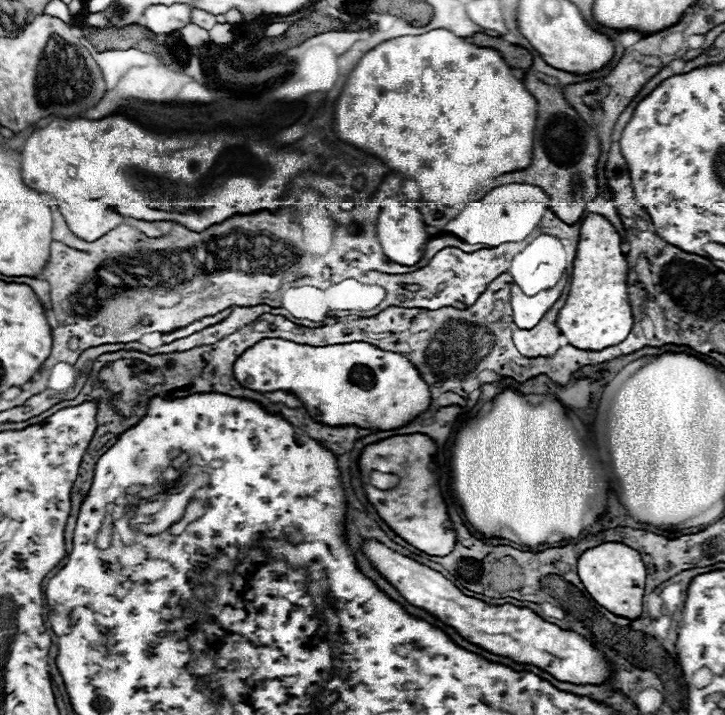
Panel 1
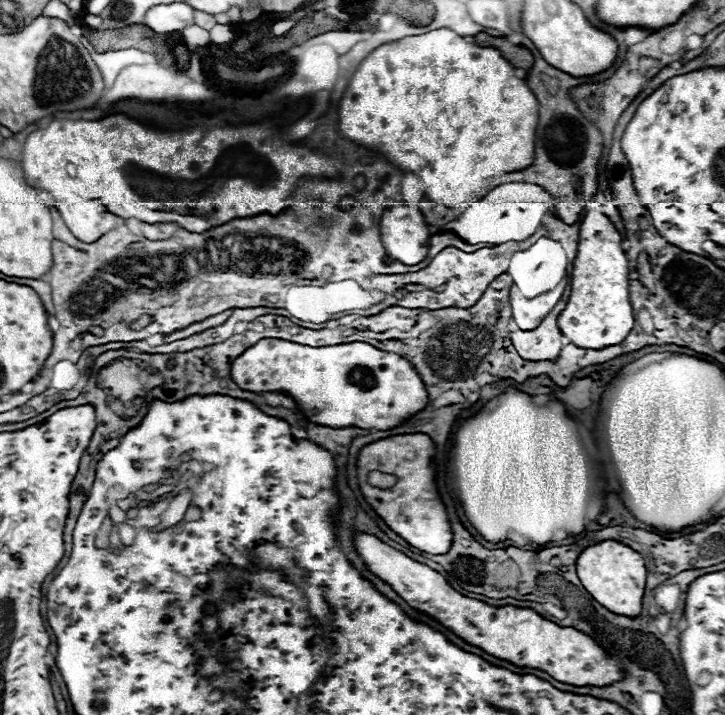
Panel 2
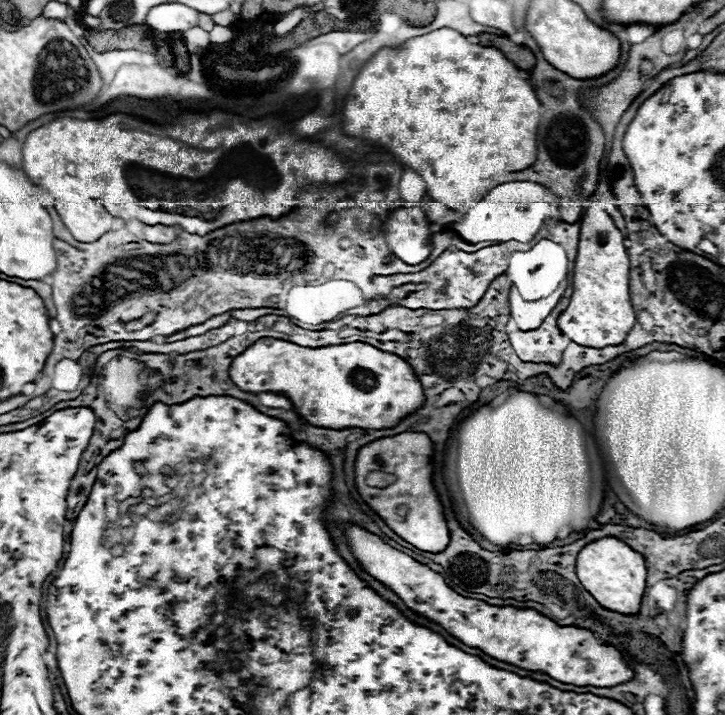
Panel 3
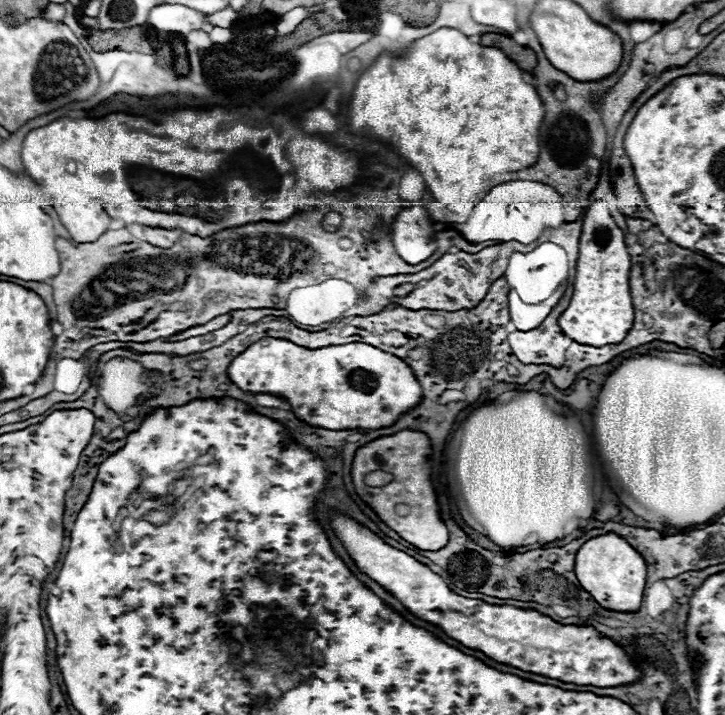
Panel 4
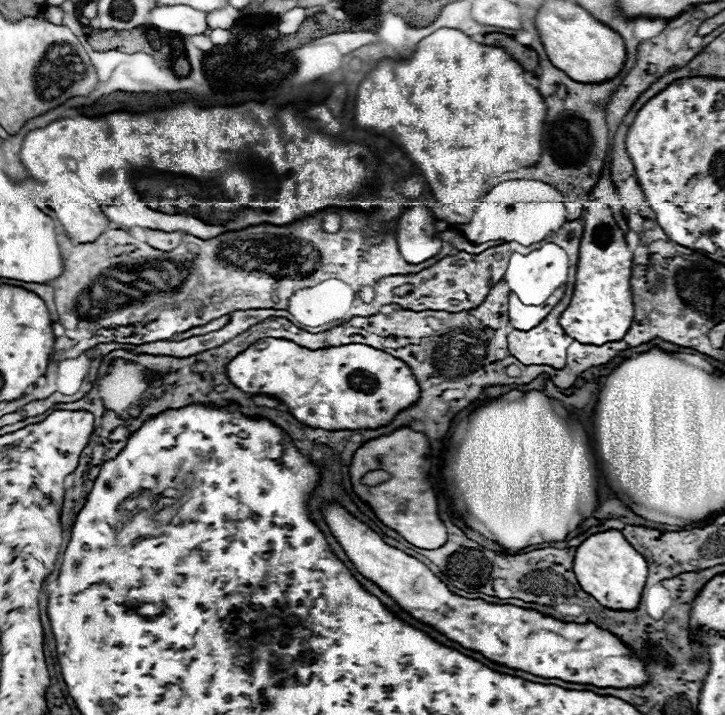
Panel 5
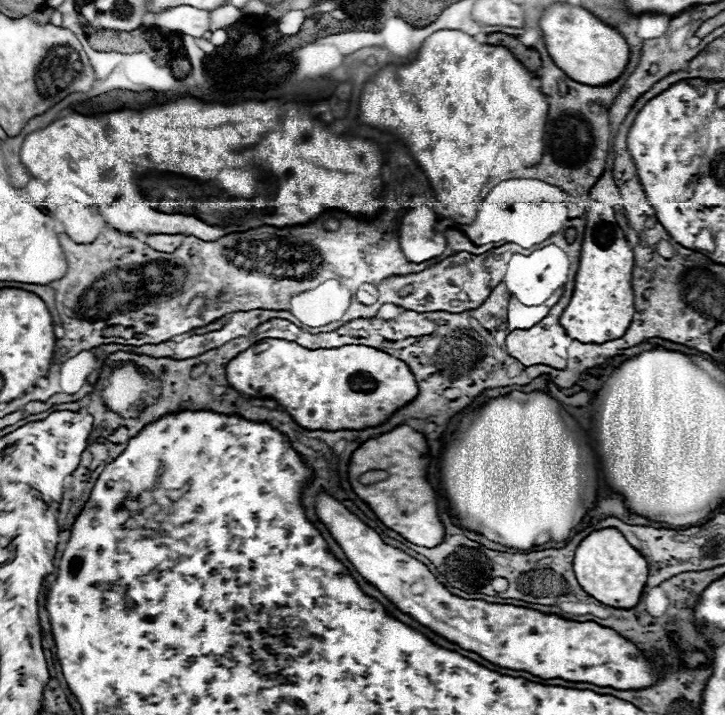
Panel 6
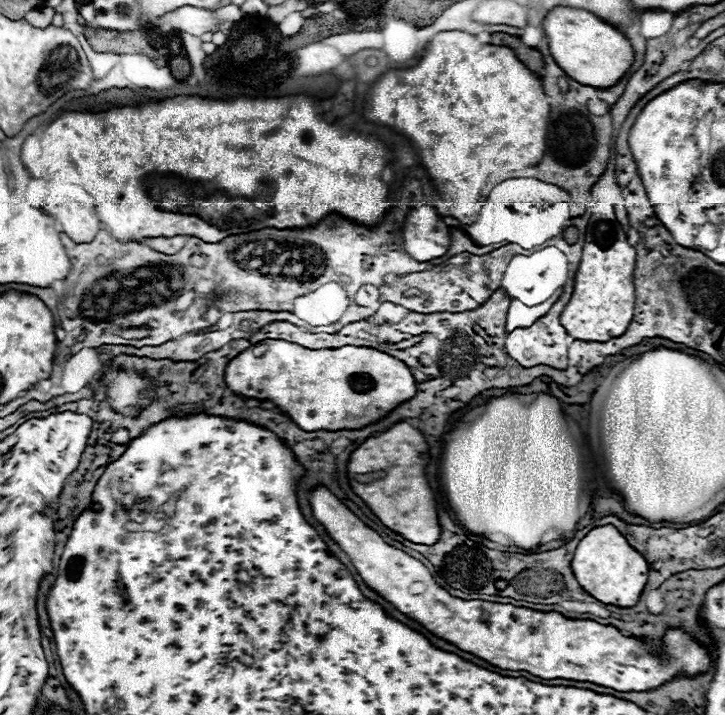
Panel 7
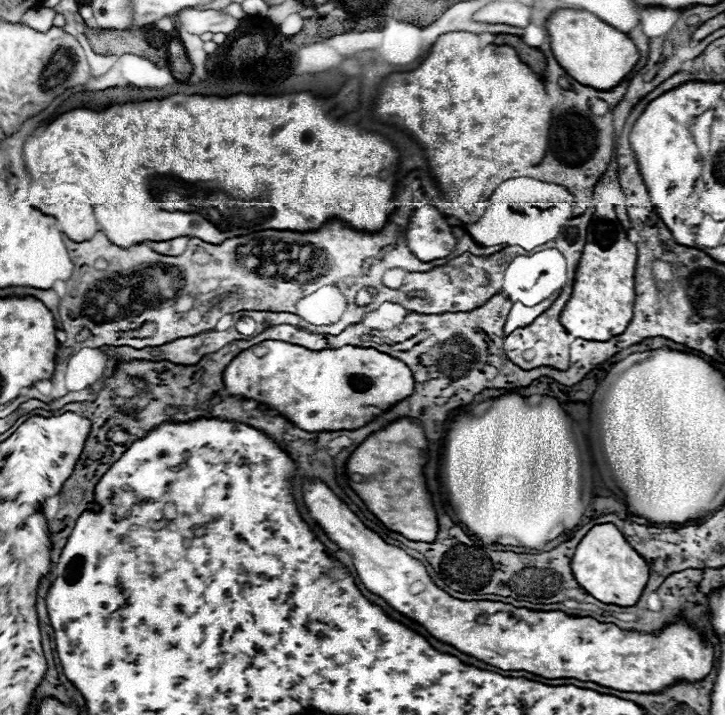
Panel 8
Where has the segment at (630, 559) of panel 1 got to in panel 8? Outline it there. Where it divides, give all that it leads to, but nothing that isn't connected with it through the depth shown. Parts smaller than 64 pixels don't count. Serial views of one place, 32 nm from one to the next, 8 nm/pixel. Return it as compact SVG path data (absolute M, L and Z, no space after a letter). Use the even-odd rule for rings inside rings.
M614 524L594 526L576 546L570 568L576 582L588 594L592 594L596 600L604 604L616 604L616 606L636 604L650 578L648 562L626 542L622 532Z

